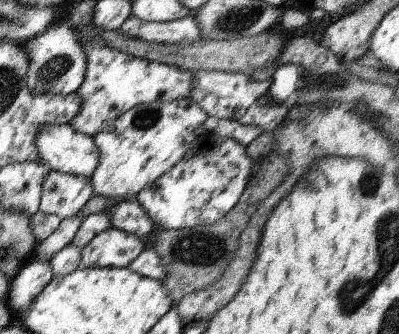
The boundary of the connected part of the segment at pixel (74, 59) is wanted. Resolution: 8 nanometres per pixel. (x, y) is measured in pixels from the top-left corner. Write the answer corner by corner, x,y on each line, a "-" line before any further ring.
69,23
58,24
58,28
50,26
44,34
36,36
24,43
24,48
30,56
28,64
29,88
34,94
51,93
66,94
77,92
85,80
88,68
88,58
82,44
76,38
76,30

